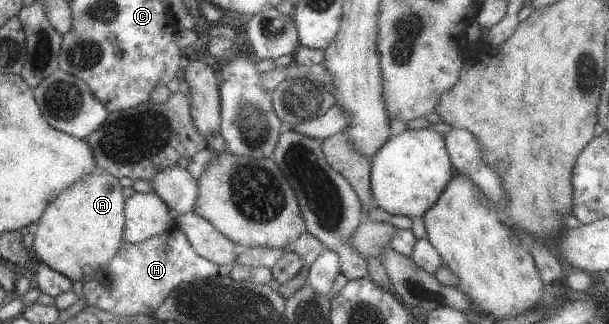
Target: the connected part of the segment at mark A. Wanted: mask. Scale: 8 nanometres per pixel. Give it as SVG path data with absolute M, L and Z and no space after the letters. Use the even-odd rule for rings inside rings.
M96 169L60 192L37 222L38 229L30 247L33 255L72 282L83 283L96 276L122 246L126 202L122 189L118 177Z

